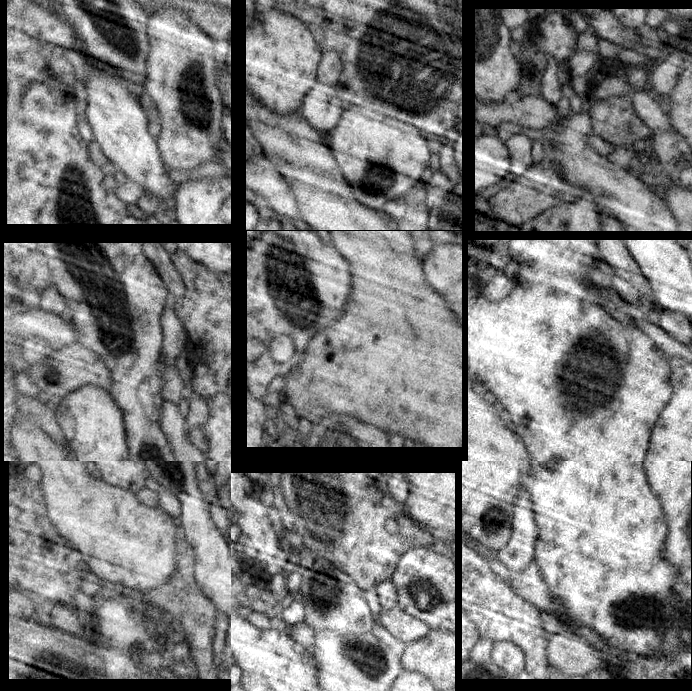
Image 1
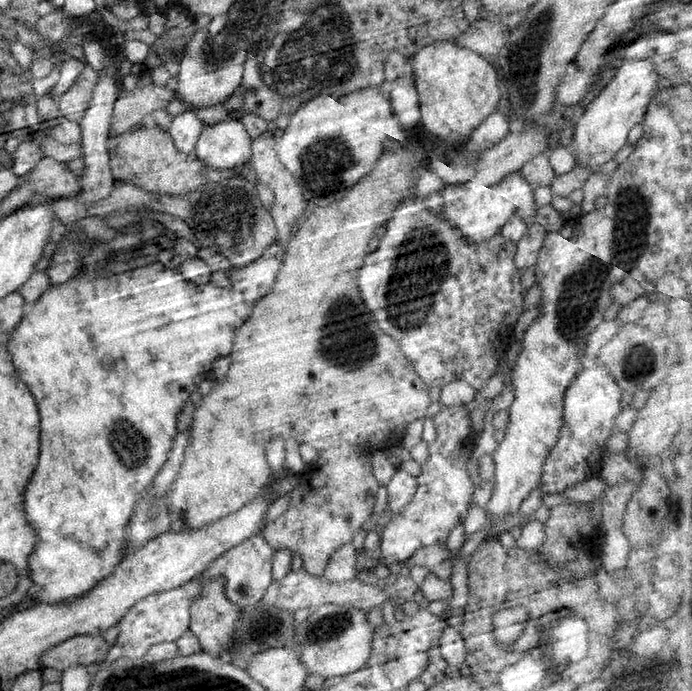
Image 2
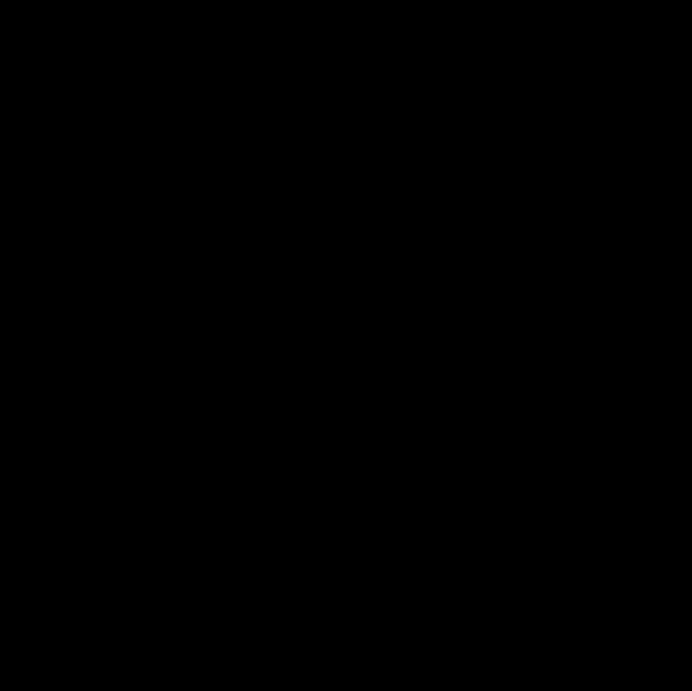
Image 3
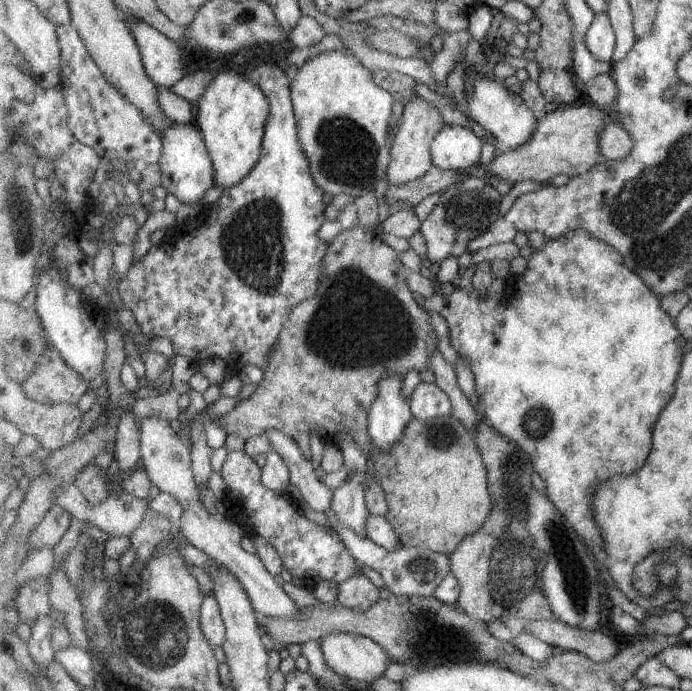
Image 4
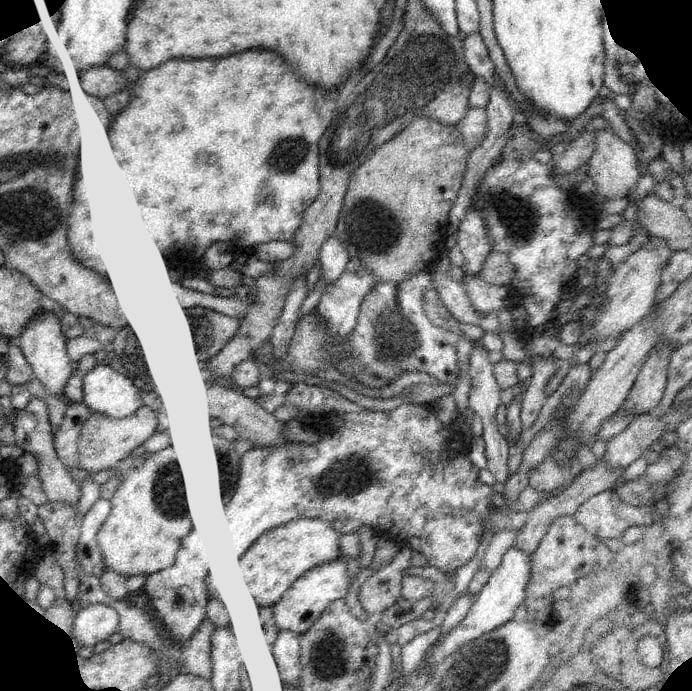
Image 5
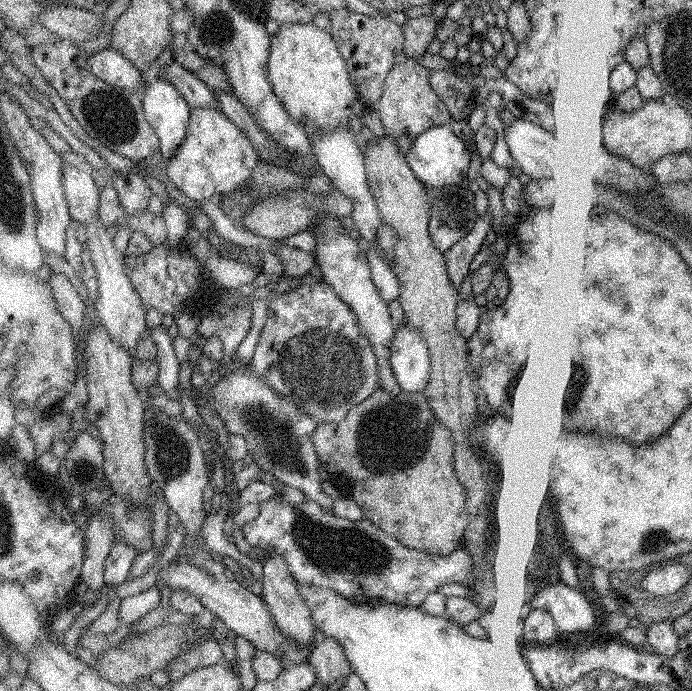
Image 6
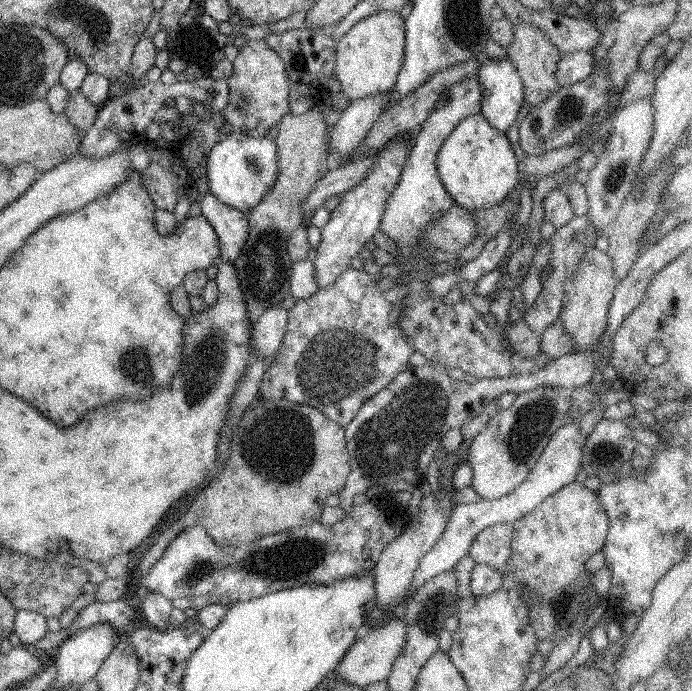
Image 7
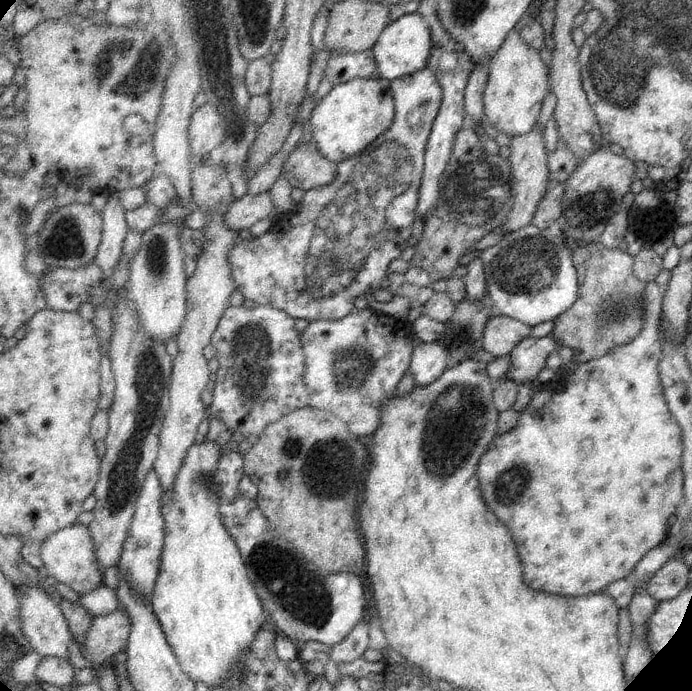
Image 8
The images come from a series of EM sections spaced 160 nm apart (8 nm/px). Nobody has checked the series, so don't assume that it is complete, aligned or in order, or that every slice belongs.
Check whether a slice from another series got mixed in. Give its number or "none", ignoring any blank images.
none

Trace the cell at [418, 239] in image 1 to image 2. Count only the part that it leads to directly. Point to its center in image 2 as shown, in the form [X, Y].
[287, 205]

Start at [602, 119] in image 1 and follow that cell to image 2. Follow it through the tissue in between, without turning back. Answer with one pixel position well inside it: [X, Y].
[72, 104]

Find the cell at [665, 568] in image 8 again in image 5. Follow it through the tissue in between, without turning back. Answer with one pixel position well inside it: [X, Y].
[98, 80]

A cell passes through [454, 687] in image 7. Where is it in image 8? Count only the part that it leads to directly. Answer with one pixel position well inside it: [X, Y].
[69, 555]

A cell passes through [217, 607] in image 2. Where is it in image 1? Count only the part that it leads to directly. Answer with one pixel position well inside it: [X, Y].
[444, 656]

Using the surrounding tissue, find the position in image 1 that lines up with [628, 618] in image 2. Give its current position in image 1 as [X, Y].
[54, 598]

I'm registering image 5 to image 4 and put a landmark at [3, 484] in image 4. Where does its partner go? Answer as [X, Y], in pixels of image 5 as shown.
[676, 519]

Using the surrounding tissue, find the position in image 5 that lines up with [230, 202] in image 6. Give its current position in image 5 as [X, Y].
[328, 509]

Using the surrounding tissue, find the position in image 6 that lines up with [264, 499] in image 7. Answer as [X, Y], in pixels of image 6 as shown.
[407, 497]

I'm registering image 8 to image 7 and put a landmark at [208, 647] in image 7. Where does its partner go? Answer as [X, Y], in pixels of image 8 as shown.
[261, 666]

